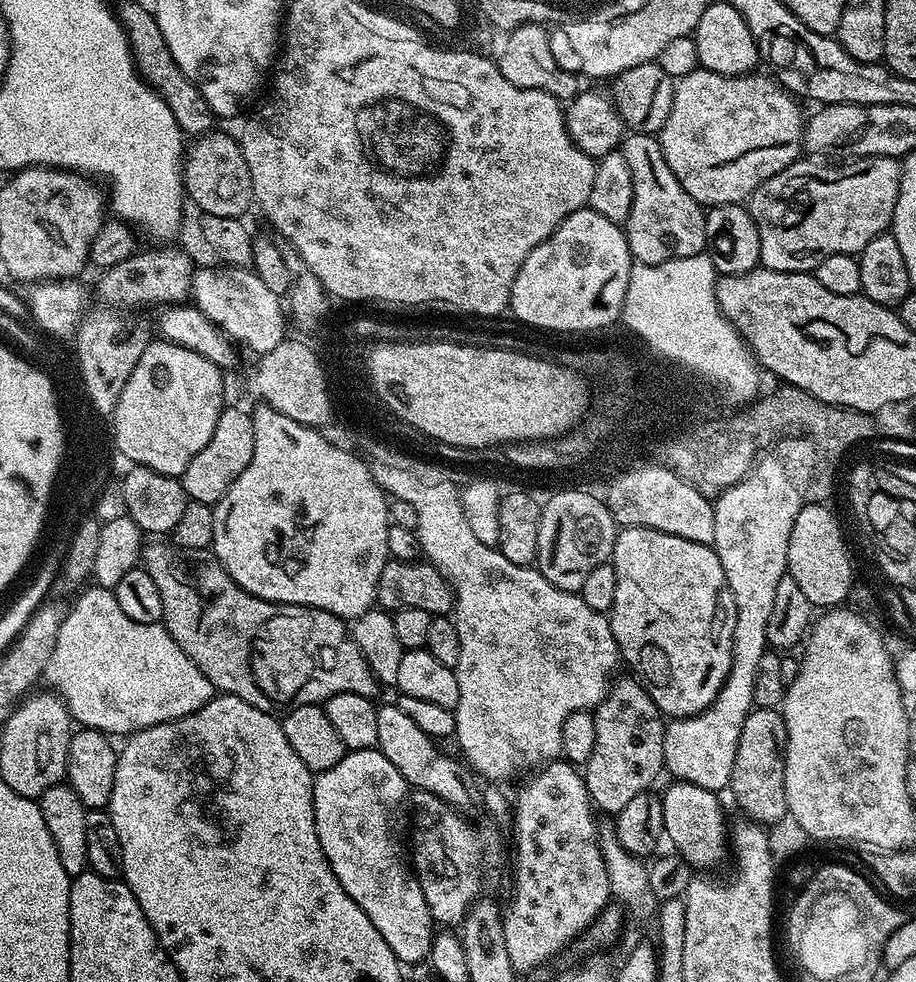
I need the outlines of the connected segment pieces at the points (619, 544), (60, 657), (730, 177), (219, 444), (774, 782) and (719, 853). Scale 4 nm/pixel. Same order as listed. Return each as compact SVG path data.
M621 527L616 533L614 550L610 561L614 566L614 574L618 574L618 586L614 593L614 606L607 613L610 622L610 630L614 634L614 642L620 651L621 661L633 668L635 675L642 681L649 698L655 702L661 713L668 718L682 716L697 716L702 710L706 710L718 698L726 678L730 674L732 665L732 643L734 642L734 598L730 594L730 586L726 582L726 574L722 570L722 562L718 558L716 549L698 542L690 542L686 538L678 538L674 534L666 534L649 528L626 528Z
M97 584L85 587L72 610L61 619L54 651L46 664L43 679L51 691L63 700L73 721L81 727L98 729L108 736L124 738L164 721L177 720L196 712L212 700L216 691L213 684L172 635L163 623L134 622L122 613L115 591Z
M697 66L693 72L676 80L674 102L670 106L670 116L666 118L666 122L660 127L658 139L662 146L662 154L666 158L666 166L670 166L670 170L674 170L674 178L678 178L678 182L682 182L682 190L686 190L686 194L690 194L690 198L694 198L701 206L744 204L747 201L747 196L759 184L764 184L767 180L774 179L775 176L779 177L785 170L793 167L801 159L806 116L805 113L800 113L800 108L796 105L799 104L797 97L793 96L783 84L777 82L771 75L768 75L769 77L756 75L727 76L726 74L714 74L710 70Z
M225 407L218 418L218 426L214 426L214 434L210 434L210 442L206 442L206 446L194 454L190 466L186 466L178 478L182 490L189 500L214 506L224 497L226 490L238 482L238 474L250 466L250 458L254 458L254 422L251 411Z
M753 707L748 717L742 722L742 734L738 734L738 750L734 753L734 768L728 788L749 820L765 826L775 826L788 816L786 802L786 782L784 781L784 747L786 746L786 722L783 715L775 708Z
M685 780L672 782L665 792L662 792L662 818L664 819L664 836L670 843L676 844L675 851L688 865L696 870L712 870L724 859L730 856L730 828L724 825L724 808L720 805L721 797L710 790L702 790L702 786L691 784Z

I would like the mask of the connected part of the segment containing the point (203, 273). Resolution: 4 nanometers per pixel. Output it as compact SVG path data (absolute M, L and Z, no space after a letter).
M217 266L197 269L192 277L190 293L193 305L225 332L237 345L261 356L274 350L286 338L288 318L281 297L267 289L250 268Z

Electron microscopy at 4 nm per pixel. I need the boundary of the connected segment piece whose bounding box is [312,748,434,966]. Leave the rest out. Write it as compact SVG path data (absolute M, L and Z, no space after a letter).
M367 748L357 752L345 751L342 762L338 762L338 766L330 766L330 770L319 773L312 781L312 797L316 811L318 842L322 846L322 854L326 854L326 858L330 862L330 870L334 870L334 878L338 878L338 882L342 882L342 890L346 890L346 894L350 894L350 898L354 898L354 902L358 902L358 906L362 906L362 910L366 910L366 918L370 918L370 922L374 922L374 926L378 926L378 934L382 934L382 938L386 938L386 946L390 946L390 950L394 950L401 965L419 965L432 948L434 921L426 906L426 898L422 894L420 881L416 879L415 871L409 867L410 860L406 855L406 805L410 800L410 786L404 781L402 774L398 774L398 770L394 770L394 766L390 766L390 762L386 762L386 758L379 750Z

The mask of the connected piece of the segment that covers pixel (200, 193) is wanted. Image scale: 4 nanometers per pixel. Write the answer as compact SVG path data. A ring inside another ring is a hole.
M213 130L197 136L187 145L184 158L184 191L187 199L201 209L203 215L218 215L223 218L243 217L248 207L253 207L252 179L242 158L239 139L235 135Z

